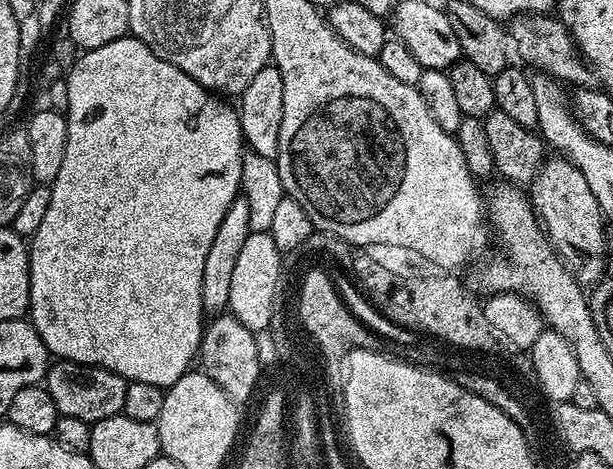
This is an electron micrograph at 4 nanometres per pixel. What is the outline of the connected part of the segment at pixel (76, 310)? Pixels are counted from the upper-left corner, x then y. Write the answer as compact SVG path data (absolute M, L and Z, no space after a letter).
M129 34L121 36L116 42L108 42L108 46L83 51L64 79L68 86L68 110L64 113L68 126L68 146L64 146L64 163L60 165L60 174L56 174L53 184L49 185L52 202L48 202L44 219L28 240L28 316L51 357L77 364L95 364L120 374L128 382L152 382L165 390L186 375L193 365L190 363L193 360L195 363L202 347L204 313L200 286L204 279L204 261L208 259L208 249L212 246L212 238L216 238L216 230L220 230L220 222L224 222L224 214L228 214L228 206L239 199L242 187L244 141L238 113L231 105L230 108L226 105L229 103L223 97L200 86L200 82L184 74L184 70L172 66L172 62L160 58L147 44Z

